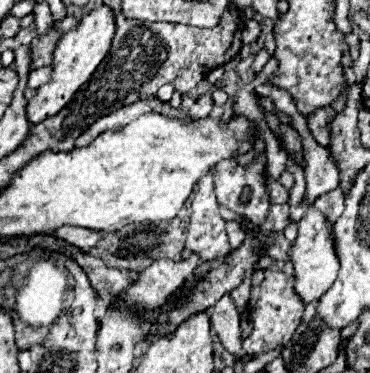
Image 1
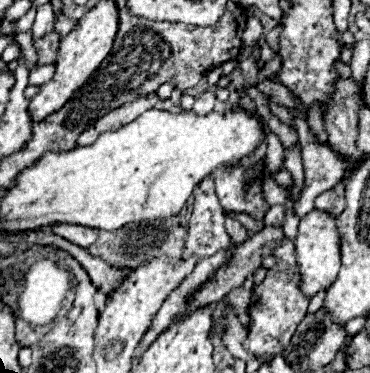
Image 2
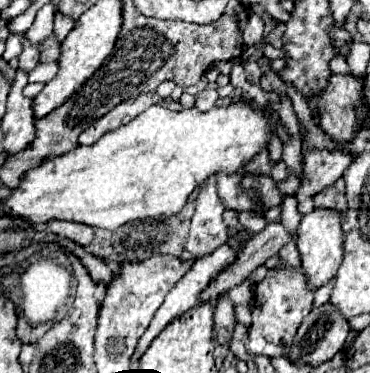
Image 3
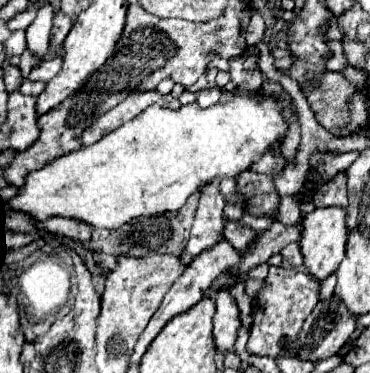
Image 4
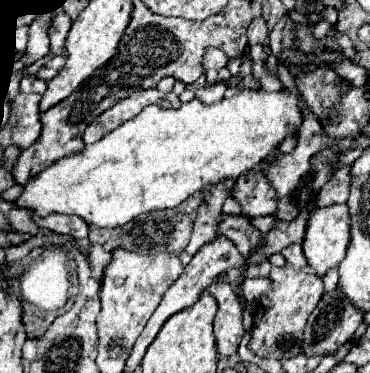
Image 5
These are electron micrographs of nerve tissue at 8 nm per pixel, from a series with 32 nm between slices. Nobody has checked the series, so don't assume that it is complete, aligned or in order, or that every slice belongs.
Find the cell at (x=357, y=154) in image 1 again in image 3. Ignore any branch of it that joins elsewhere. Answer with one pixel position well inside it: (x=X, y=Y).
(x=338, y=113)

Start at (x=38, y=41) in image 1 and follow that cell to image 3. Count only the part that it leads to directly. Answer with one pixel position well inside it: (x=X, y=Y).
(x=51, y=48)

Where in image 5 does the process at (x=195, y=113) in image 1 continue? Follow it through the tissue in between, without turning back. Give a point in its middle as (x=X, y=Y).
(x=211, y=95)

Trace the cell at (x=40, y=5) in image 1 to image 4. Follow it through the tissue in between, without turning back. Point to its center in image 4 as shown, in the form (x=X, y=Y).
(x=40, y=31)

